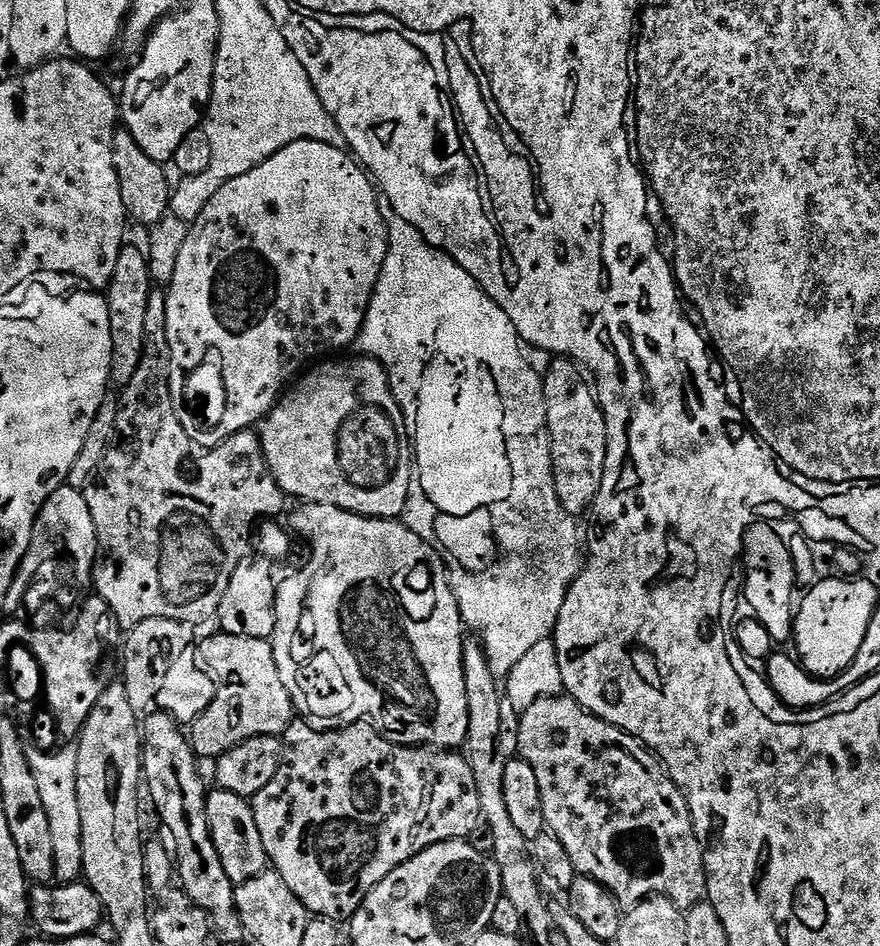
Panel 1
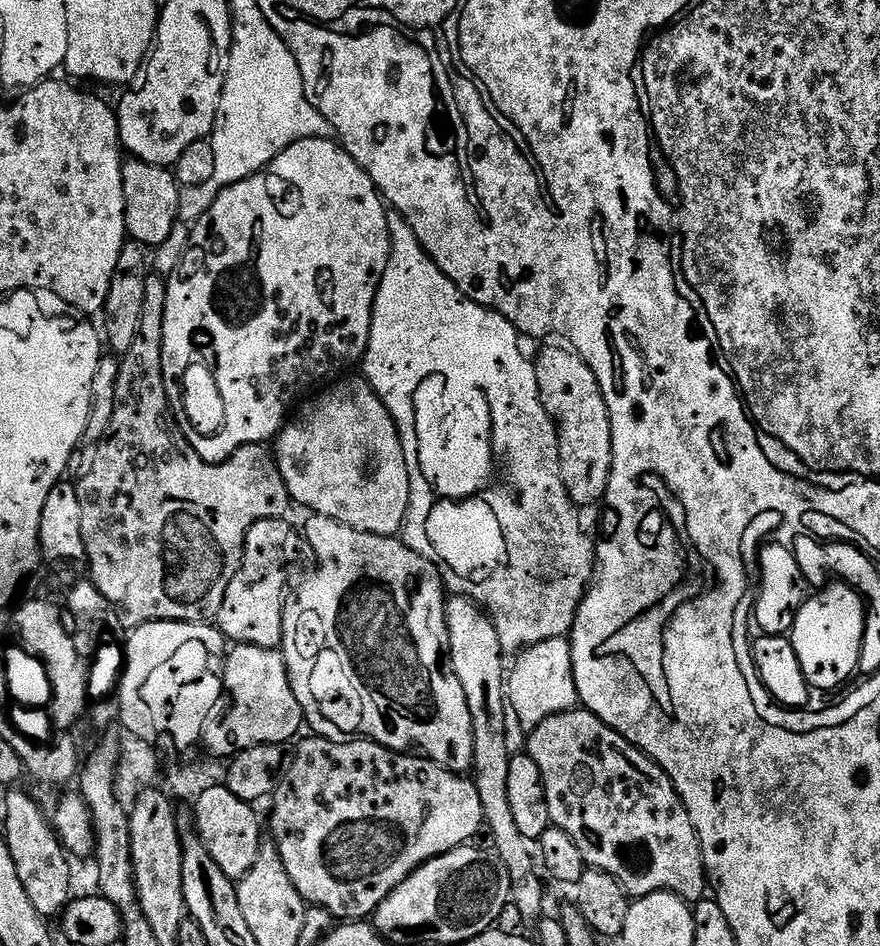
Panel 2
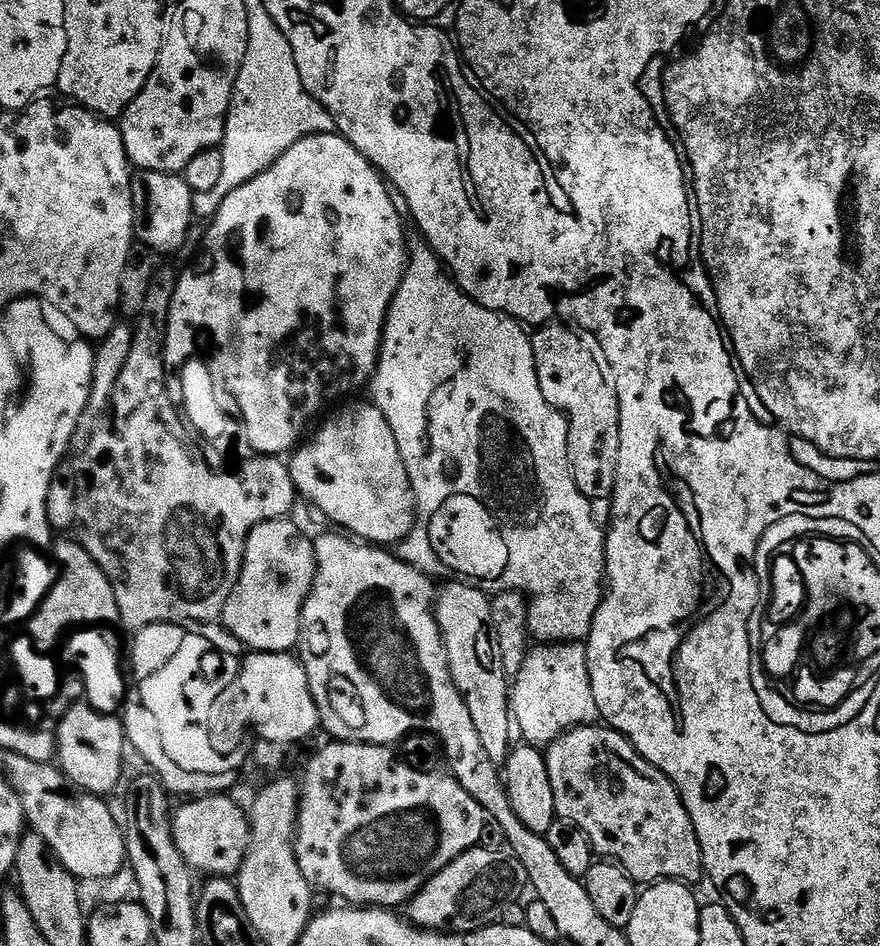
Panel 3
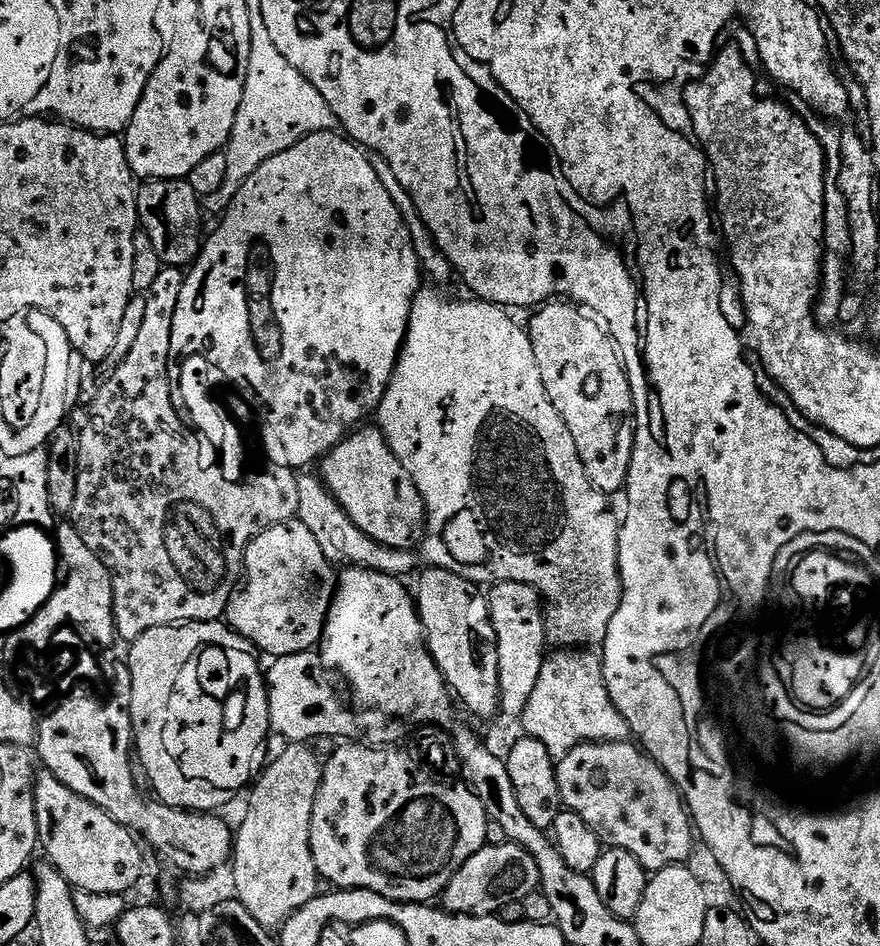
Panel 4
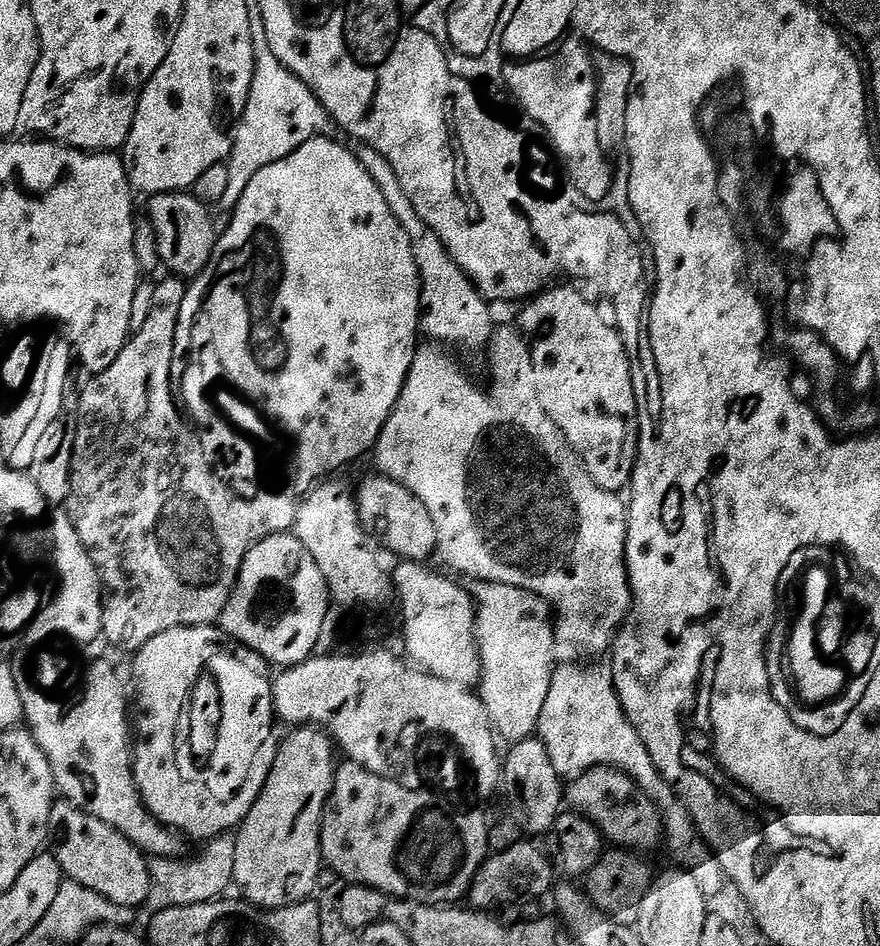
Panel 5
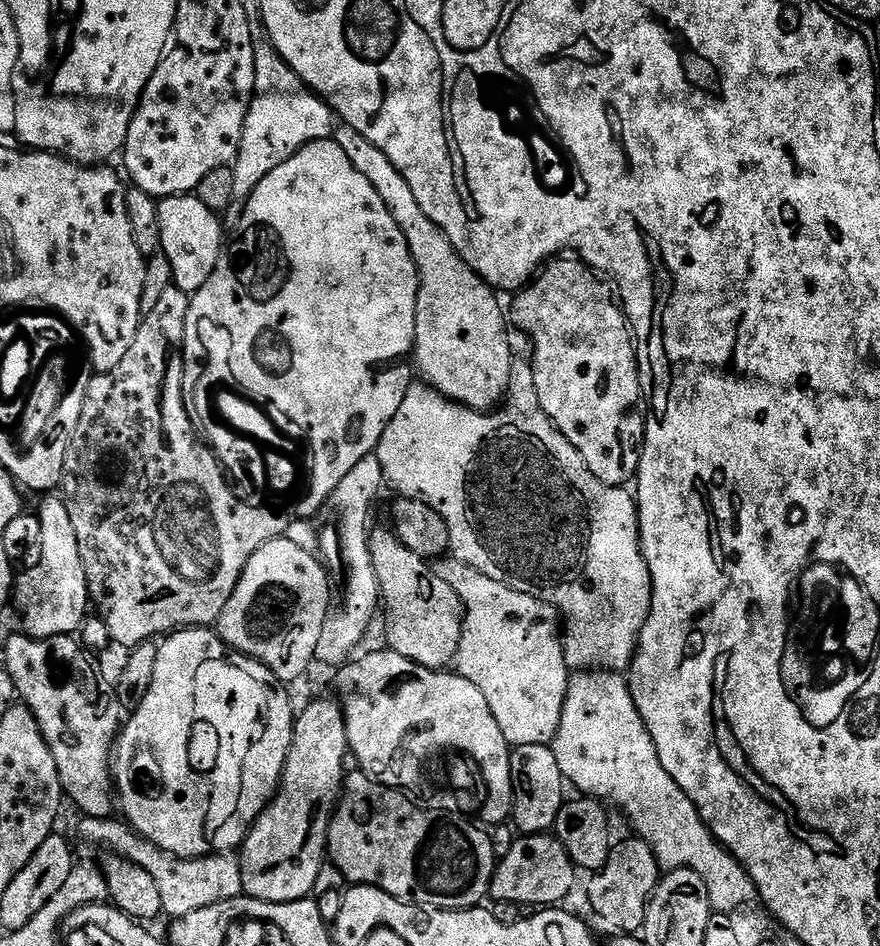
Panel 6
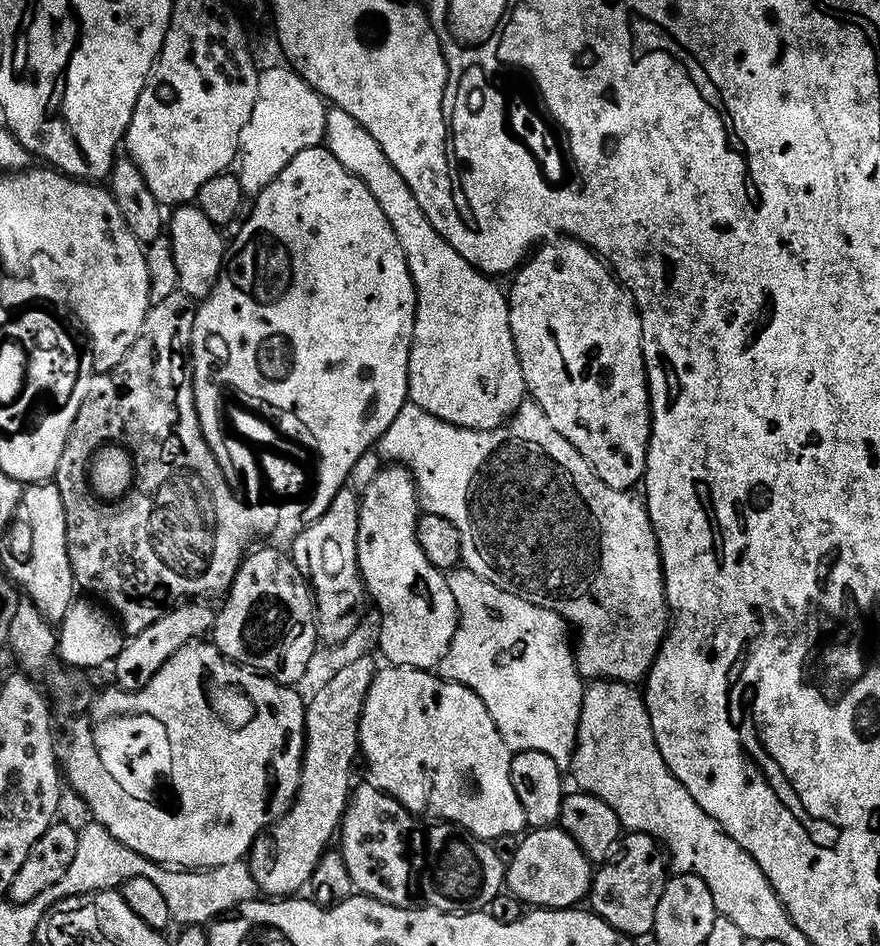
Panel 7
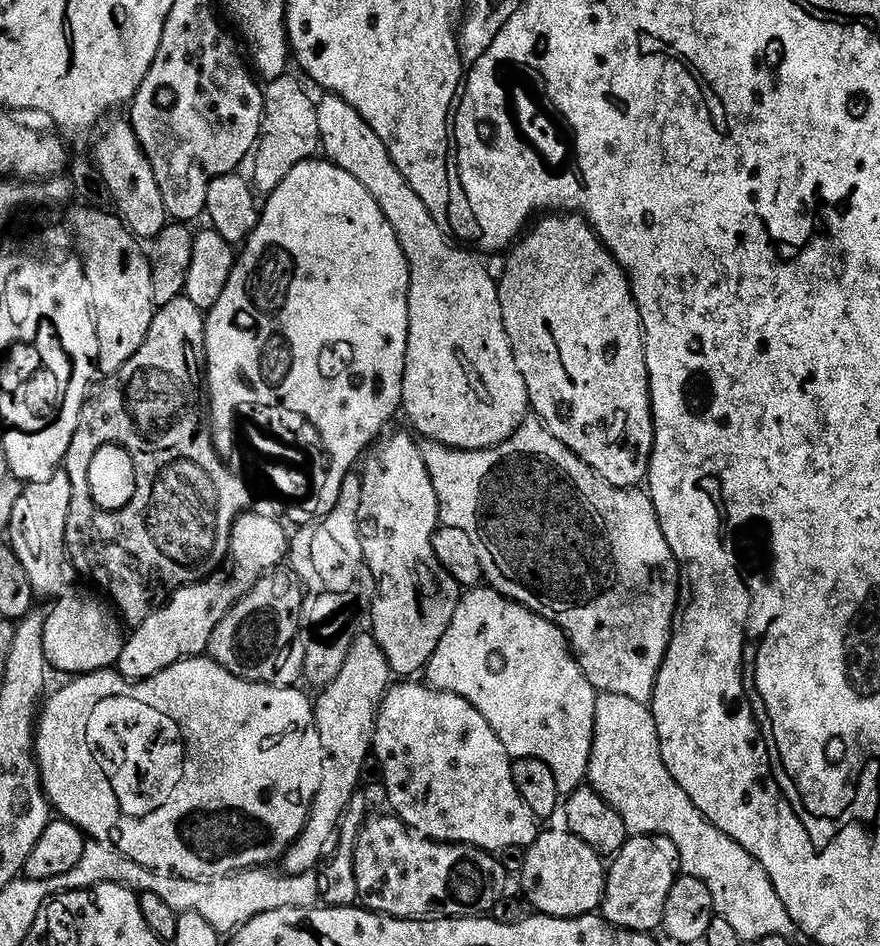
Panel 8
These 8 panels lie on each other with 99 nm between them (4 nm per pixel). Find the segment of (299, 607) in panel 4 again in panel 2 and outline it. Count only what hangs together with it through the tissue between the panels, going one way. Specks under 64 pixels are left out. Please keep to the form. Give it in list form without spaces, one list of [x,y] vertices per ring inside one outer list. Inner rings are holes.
[[[284,518],[256,520],[246,534],[242,566],[226,590],[218,617],[218,627],[229,641],[259,648],[281,647],[284,604],[290,593],[288,552],[284,549],[292,540],[288,522]]]

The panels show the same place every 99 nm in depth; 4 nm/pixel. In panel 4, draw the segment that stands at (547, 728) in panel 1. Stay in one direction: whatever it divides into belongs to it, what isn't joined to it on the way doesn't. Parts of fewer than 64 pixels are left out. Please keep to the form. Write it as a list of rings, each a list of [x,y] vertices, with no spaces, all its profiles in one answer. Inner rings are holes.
[[[635,743],[580,744],[556,764],[556,781],[561,805],[567,811],[578,814],[578,818],[582,818],[582,822],[586,822],[586,826],[598,834],[601,845],[626,850],[626,854],[632,854],[652,874],[661,872],[663,868],[689,863],[692,836],[694,840],[690,813],[670,777],[658,767],[653,757],[641,751]]]

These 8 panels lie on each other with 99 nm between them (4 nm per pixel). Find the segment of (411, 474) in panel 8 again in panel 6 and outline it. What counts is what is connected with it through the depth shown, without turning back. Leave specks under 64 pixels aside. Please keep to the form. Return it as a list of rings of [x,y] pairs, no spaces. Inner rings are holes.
[[[373,527],[370,532],[370,558],[374,558],[374,570],[380,583],[380,599],[382,601],[382,620],[388,627],[387,647],[393,652],[402,654],[402,658],[410,658],[416,664],[427,668],[444,670],[456,659],[458,642],[464,625],[464,606],[458,594],[438,578],[433,565],[414,550],[410,550],[391,527]]]

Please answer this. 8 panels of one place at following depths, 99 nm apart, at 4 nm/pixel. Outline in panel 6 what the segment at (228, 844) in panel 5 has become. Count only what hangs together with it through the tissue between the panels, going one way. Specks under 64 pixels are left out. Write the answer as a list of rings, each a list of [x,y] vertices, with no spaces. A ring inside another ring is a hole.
[[[84,818],[81,819],[80,836],[89,840],[92,844],[101,844],[108,848],[109,853],[132,860],[162,890],[164,899],[164,912],[169,917],[175,918],[194,914],[194,910],[206,910],[206,906],[214,906],[218,902],[235,900],[244,891],[242,886],[242,866],[239,855],[232,852],[218,852],[215,856],[198,856],[185,858],[172,856],[166,850],[162,850],[154,842],[150,842],[144,836],[140,836],[135,828],[129,826],[120,818]]]

